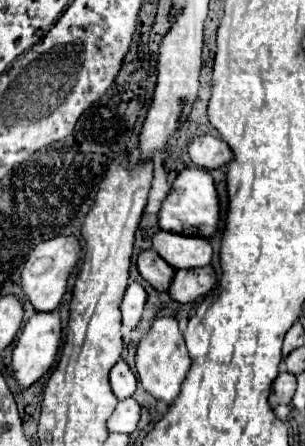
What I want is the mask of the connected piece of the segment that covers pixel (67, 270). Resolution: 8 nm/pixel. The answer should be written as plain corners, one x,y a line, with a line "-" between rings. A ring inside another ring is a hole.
73,234
43,240
31,250
31,254
23,266
21,278
23,278
23,290
25,290
27,298
31,300
31,304
35,306
35,310
51,312
61,304
61,298
67,290
69,276
79,262
79,254
81,254
81,244

